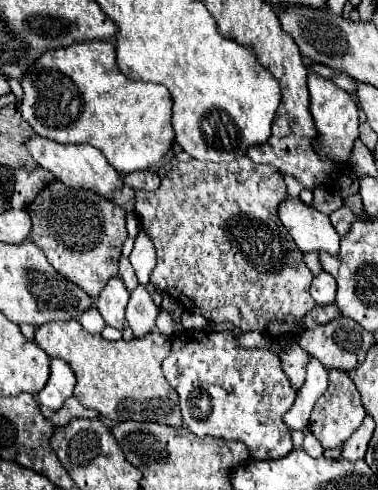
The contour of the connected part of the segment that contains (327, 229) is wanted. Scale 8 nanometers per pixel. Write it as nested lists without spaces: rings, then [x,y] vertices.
[[[287,196],[281,206],[279,206],[279,220],[281,224],[287,228],[287,232],[291,234],[291,238],[295,240],[295,244],[299,246],[301,252],[319,252],[319,250],[325,250],[329,254],[339,254],[339,234],[335,232],[335,228],[331,226],[329,222],[329,216],[303,204],[299,198],[293,198],[293,196]]]

